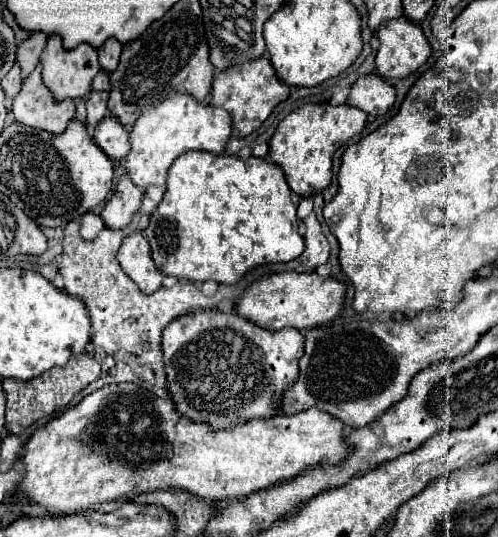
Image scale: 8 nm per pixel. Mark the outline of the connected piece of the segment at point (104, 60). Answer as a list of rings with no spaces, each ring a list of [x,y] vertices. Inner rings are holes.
[[[108,39],[108,41],[98,49],[100,67],[102,67],[106,73],[112,73],[112,71],[118,67],[120,51],[122,51],[122,45],[120,45],[116,39]]]

